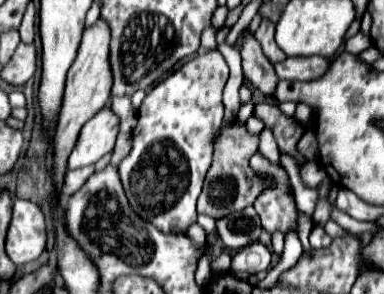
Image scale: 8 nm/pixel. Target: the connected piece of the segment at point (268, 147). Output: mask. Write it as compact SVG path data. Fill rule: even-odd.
M267 127L261 131L261 143L259 143L259 151L271 161L271 163L279 163L279 147L275 143L273 131L269 131Z

